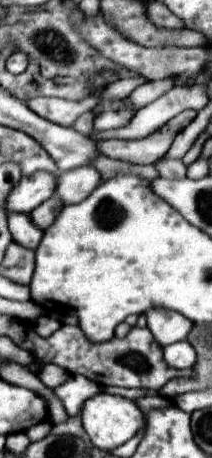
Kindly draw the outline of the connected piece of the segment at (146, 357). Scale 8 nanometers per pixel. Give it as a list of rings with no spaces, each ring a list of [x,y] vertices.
[[[24,323],[24,339],[16,345],[20,349],[26,349],[34,357],[34,361],[26,365],[26,369],[34,375],[38,375],[46,363],[54,363],[72,375],[86,375],[98,385],[118,383],[122,387],[162,389],[170,379],[176,377],[174,373],[184,373],[164,363],[162,347],[154,341],[154,337],[150,337],[148,329],[140,329],[140,327],[132,327],[130,333],[122,339],[112,337],[110,341],[104,341],[104,343],[92,343],[76,325],[64,325],[56,333],[52,333],[48,339],[44,339],[34,331],[32,323]]]

